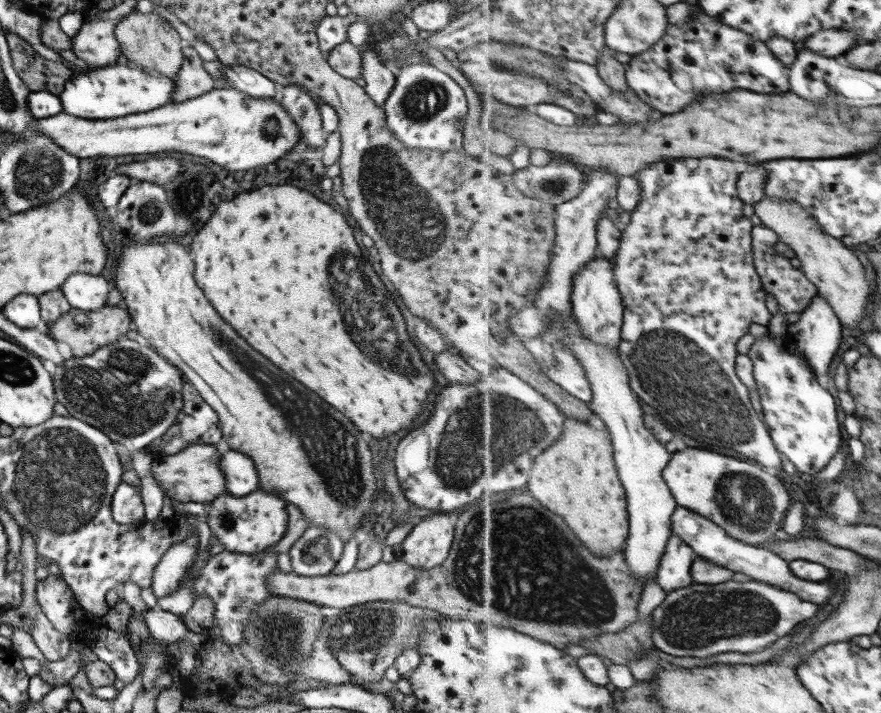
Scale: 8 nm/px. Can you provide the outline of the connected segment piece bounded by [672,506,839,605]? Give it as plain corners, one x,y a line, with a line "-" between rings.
678,506
678,509
674,512
672,530
674,534
683,539
683,542
686,542
695,550
697,556
711,560
719,566
727,566
729,570
742,572
752,580
769,582
771,586
779,586
783,590
790,590
801,598
806,599
807,602
815,602
821,605
825,604
829,598
839,594
835,593
835,589
829,584
799,578
791,570
790,562
776,552
765,547
751,546
741,540
737,540
729,536
724,528
709,520
709,518
705,518
702,514
693,512
683,506

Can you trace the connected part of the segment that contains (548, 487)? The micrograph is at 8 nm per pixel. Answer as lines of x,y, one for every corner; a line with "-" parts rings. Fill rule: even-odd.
567,416
566,429
561,439
553,443
534,462
528,482
529,492
535,494
543,506
551,506
555,514
567,518
567,524
587,542
587,548
598,556
611,556
620,550
630,536
630,511
626,487
622,483
614,457
614,443
610,431
601,424
583,422
582,419

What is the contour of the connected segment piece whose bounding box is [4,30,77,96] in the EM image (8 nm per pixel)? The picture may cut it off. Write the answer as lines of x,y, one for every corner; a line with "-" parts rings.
4,30
12,67
30,92
45,91
55,96
63,90
63,85
77,72
72,66
46,60
20,36

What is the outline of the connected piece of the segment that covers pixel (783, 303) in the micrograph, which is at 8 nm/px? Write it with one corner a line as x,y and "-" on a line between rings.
763,224
755,226
752,234
754,263
762,278
763,286
766,287
766,294
775,299
781,312
804,313
806,307
820,295
818,286
807,278
801,268
793,268
793,264
789,262
790,258
778,253
779,234

